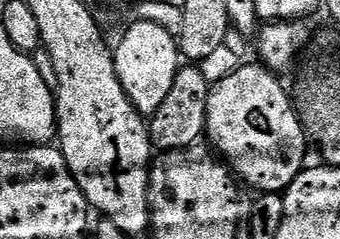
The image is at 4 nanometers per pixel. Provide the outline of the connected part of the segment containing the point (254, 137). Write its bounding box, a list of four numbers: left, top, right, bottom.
[205,64,309,194]

